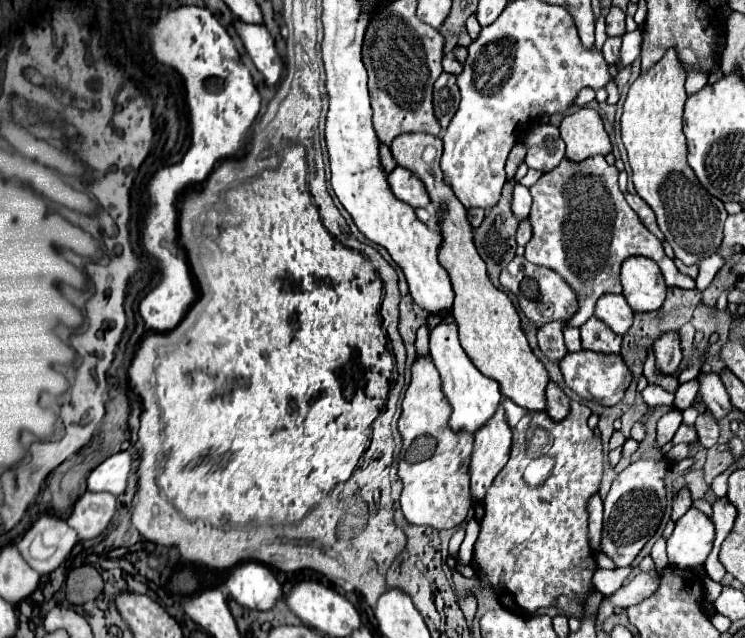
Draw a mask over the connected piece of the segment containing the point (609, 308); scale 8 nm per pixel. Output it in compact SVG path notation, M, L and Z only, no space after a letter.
M603 295L595 307L595 317L607 323L617 335L625 335L629 331L629 327L633 325L633 315L635 313L627 305L623 295Z

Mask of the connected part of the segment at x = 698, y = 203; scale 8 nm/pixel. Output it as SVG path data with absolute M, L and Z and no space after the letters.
M669 49L657 65L629 87L621 115L621 137L639 197L657 215L657 225L673 247L675 257L685 265L693 265L719 249L727 211L717 197L705 191L687 163L687 145L681 131L683 105L687 101L683 83L685 71L681 69L675 49Z

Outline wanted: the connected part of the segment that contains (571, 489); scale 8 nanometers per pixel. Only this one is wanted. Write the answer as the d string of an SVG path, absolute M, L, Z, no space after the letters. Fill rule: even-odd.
M503 399L503 405L505 405L505 413L507 413L507 419L509 419L509 425L513 429L513 445L511 445L511 457L509 457L509 463L501 469L501 473L495 477L493 485L487 489L485 497L483 497L483 519L481 519L481 531L479 531L479 537L475 541L475 547L473 547L473 561L477 563L477 579L491 587L493 595L499 597L501 593L511 593L517 601L519 607L527 609L529 613L535 613L537 609L541 607L555 607L557 605L557 597L559 595L567 595L567 597L575 597L579 603L581 603L581 609L583 609L583 615L587 613L587 599L595 593L595 587L593 587L593 573L597 571L597 563L593 561L591 557L591 547L589 547L589 541L587 541L587 519L589 519L589 513L587 513L587 501L599 491L601 487L601 477L603 477L603 453L601 453L601 439L593 433L593 429L587 427L587 419L591 417L591 409L587 405L581 405L577 401L571 401L571 413L567 415L567 419L563 421L553 421L547 413L531 413L531 411L525 411L517 405L513 405L513 401L507 401ZM541 455L549 455L555 459L555 469L551 473L551 477L541 485L541 487L529 487L525 481L523 481L523 471L525 467L531 463L531 459L537 459Z

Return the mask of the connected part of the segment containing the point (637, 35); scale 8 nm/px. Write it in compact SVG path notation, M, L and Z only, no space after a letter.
M638 29L624 34L622 37L621 63L633 63L640 56L642 41L642 32Z

